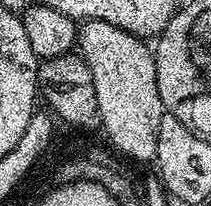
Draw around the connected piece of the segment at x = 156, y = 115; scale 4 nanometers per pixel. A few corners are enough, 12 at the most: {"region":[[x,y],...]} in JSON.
{"region":[[85,21],[78,53],[98,122],[128,158],[151,163],[156,56],[114,24]]}

